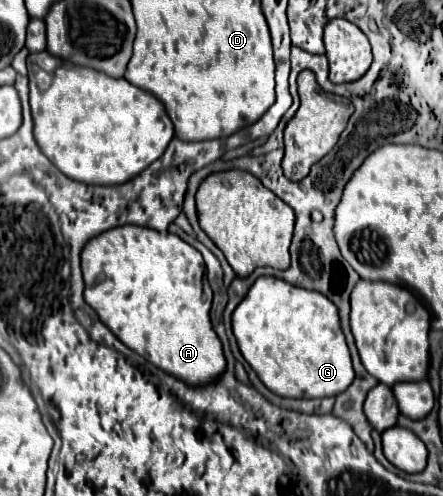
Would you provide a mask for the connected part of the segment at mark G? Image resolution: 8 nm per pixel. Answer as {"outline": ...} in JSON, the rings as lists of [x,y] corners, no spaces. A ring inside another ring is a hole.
{"outline":[[[260,277],[236,307],[232,329],[244,359],[262,383],[280,397],[334,397],[354,381],[338,309],[326,295],[284,283],[276,277]]]}

